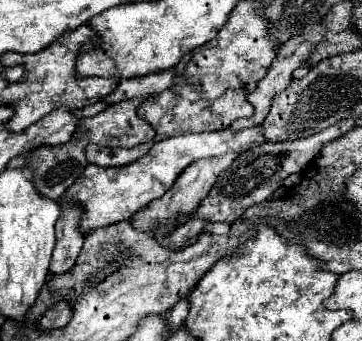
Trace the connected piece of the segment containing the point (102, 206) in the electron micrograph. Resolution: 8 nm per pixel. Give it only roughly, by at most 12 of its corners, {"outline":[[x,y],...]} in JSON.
{"outline":[[262,125],[178,135],[122,167],[88,165],[64,195],[82,233],[162,197],[190,163],[266,143]]}

